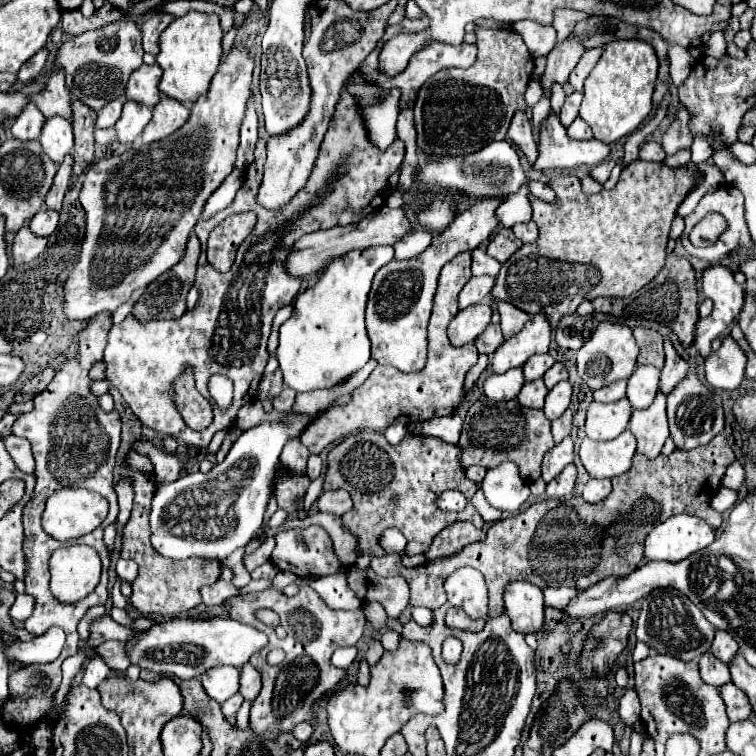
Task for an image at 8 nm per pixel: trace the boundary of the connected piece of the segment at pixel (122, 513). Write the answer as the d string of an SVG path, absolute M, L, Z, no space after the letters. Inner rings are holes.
M119 480L115 486L115 492L119 496L119 516L117 516L117 524L125 526L129 516L131 516L131 500L133 500L133 486L129 484L129 480Z

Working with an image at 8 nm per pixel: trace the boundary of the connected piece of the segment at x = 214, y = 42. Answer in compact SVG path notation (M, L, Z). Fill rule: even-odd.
M189 10L185 16L175 18L159 38L161 52L157 54L157 64L163 68L163 78L159 82L161 94L183 104L191 104L203 96L221 62L221 38L223 32L215 14Z

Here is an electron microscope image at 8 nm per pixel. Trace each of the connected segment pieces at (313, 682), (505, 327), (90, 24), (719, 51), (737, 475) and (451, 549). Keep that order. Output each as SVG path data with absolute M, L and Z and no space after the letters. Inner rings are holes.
M301 586L295 596L285 596L275 588L267 588L243 598L231 598L223 606L233 620L247 622L253 628L265 632L269 638L267 648L251 658L251 664L263 676L263 688L251 702L249 728L253 728L253 732L257 732L265 740L275 740L281 732L293 732L293 728L301 722L313 722L313 704L335 690L335 686L347 678L347 670L331 664L331 654L341 646L355 646L359 642L365 628L363 612L331 610L309 586ZM261 608L269 608L279 614L281 626L287 630L285 640L279 640L271 626L265 626L255 618L255 612ZM271 648L283 648L287 652L287 658L277 666L267 664L267 652Z
M497 302L499 306L499 314L501 314L501 330L505 338L515 336L517 332L521 332L521 328L527 324L529 314L521 312L517 306L509 304L509 302Z
M69 10L69 12L63 12L63 18L61 18L61 26L67 34L81 34L85 30L95 30L95 28L101 28L105 24L105 18L107 22L115 20L111 18L109 12L97 12L93 14L91 18L85 18L79 10Z
M715 32L709 42L705 44L705 56L713 56L713 58L723 58L725 56L725 40L723 40L723 32Z
M731 462L725 476L723 476L723 486L731 490L739 490L739 486L745 482L745 470L739 462Z
M455 522L435 536L435 540L425 556L429 562L433 562L437 558L447 558L447 556L457 554L461 548L465 548L467 544L477 542L477 540L485 540L483 530L475 528L469 522Z

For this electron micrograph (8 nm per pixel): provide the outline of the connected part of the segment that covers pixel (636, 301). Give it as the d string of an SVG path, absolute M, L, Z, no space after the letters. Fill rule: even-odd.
M675 252L667 254L665 266L661 268L661 272L639 292L635 292L629 298L595 298L595 300L585 300L579 308L577 314L585 316L585 314L593 314L593 312L605 312L611 314L619 320L627 320L627 318L645 318L645 320L657 320L657 322L665 322L681 340L683 348L687 350L693 342L693 334L695 334L695 326L699 312L697 312L698 290L697 276L695 276L695 268L691 266L691 262L687 258L677 256Z

